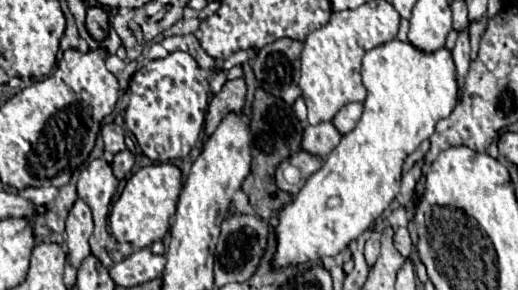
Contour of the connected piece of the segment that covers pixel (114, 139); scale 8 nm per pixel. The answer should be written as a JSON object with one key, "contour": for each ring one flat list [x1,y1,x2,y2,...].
{"contour":[[106,124,102,128,102,140,104,140,104,146,106,146,106,152,108,154,118,154,122,150,126,150,126,144,124,144,124,128,118,126,118,124]]}

